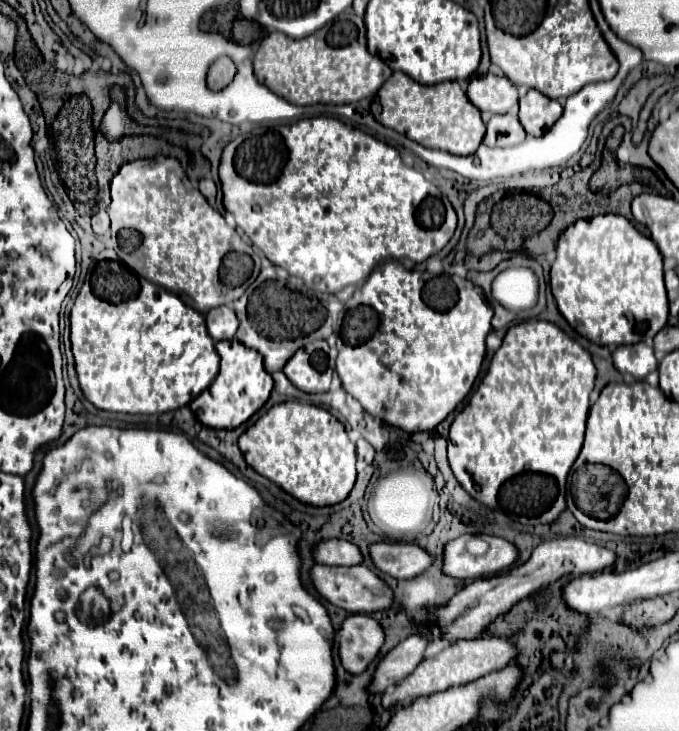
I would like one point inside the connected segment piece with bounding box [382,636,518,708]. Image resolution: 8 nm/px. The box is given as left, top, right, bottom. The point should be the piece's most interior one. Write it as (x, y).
(459, 663)

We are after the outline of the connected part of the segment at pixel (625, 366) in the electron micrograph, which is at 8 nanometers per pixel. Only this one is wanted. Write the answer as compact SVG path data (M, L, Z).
M644 342L632 346L618 346L612 352L612 360L616 370L620 370L622 374L632 374L636 380L646 378L650 372L658 368L654 350Z

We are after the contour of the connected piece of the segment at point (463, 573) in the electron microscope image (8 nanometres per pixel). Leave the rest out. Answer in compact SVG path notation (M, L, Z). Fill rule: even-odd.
M464 534L452 542L446 544L444 548L444 572L462 578L462 580L474 580L474 578L486 578L486 576L496 576L512 568L520 558L520 550L516 544L498 538L498 536L486 536L486 534Z

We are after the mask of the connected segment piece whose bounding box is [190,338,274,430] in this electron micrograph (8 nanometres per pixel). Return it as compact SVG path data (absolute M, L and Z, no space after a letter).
M236 338L216 342L220 354L220 372L216 380L194 402L190 402L196 418L210 428L236 428L246 422L270 396L272 376L262 366L262 356L256 350L246 348Z

